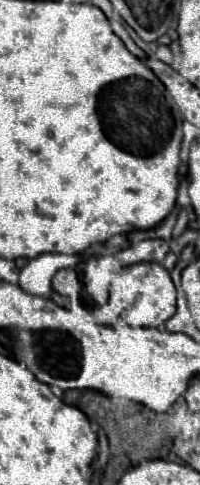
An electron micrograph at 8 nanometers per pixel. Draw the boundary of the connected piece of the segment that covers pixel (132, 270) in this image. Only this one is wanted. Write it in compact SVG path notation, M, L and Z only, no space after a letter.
M156 262L134 264L134 266L126 268L112 282L110 300L106 306L108 306L108 310L118 314L130 326L158 328L176 314L176 288L174 288L174 282L172 282L168 270L162 264L156 264Z

